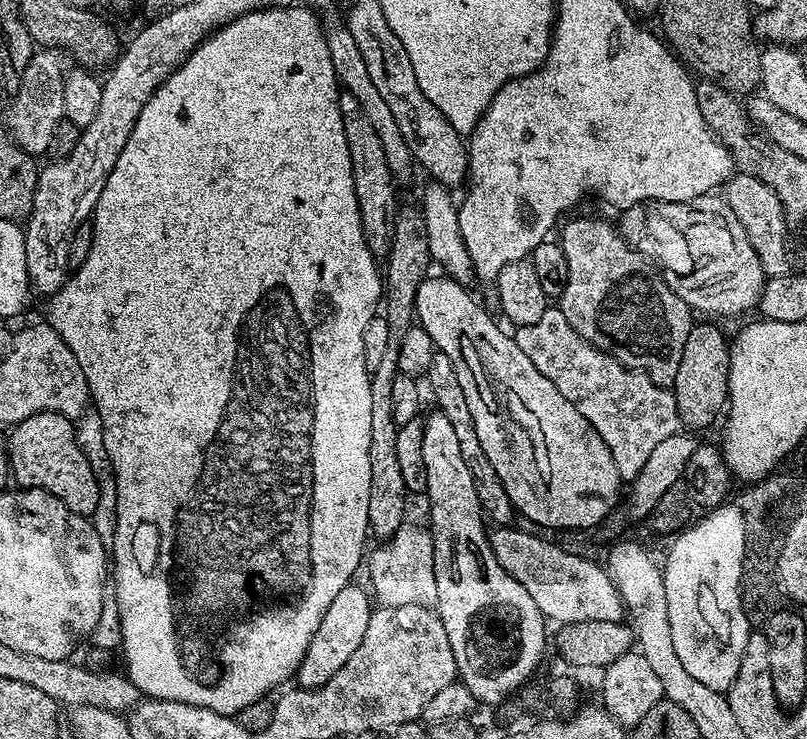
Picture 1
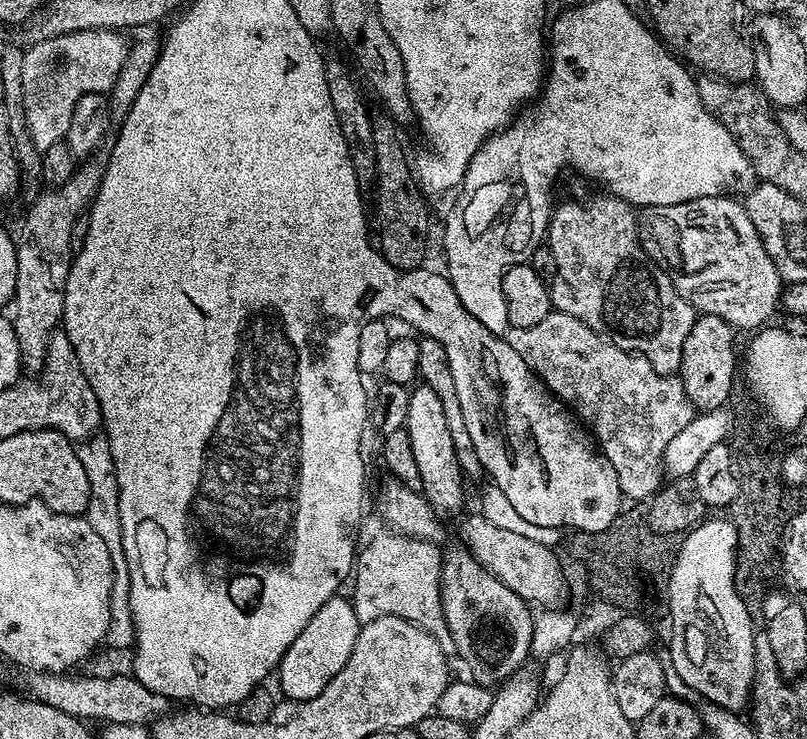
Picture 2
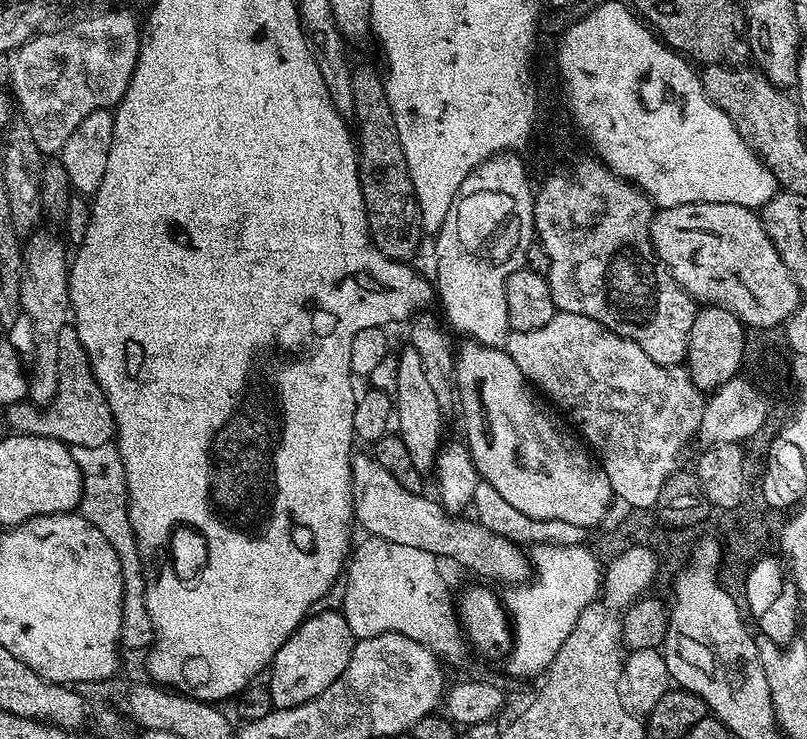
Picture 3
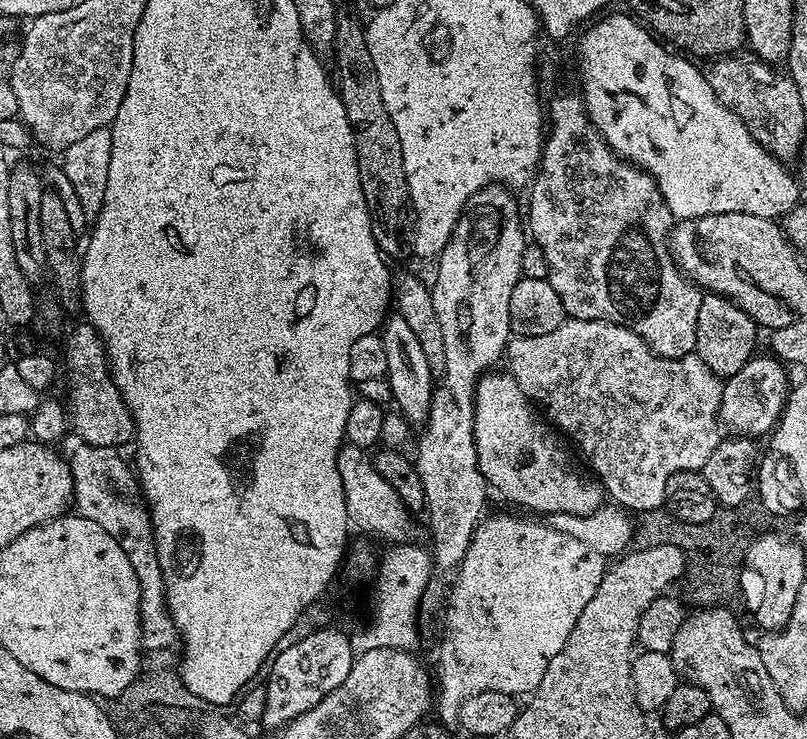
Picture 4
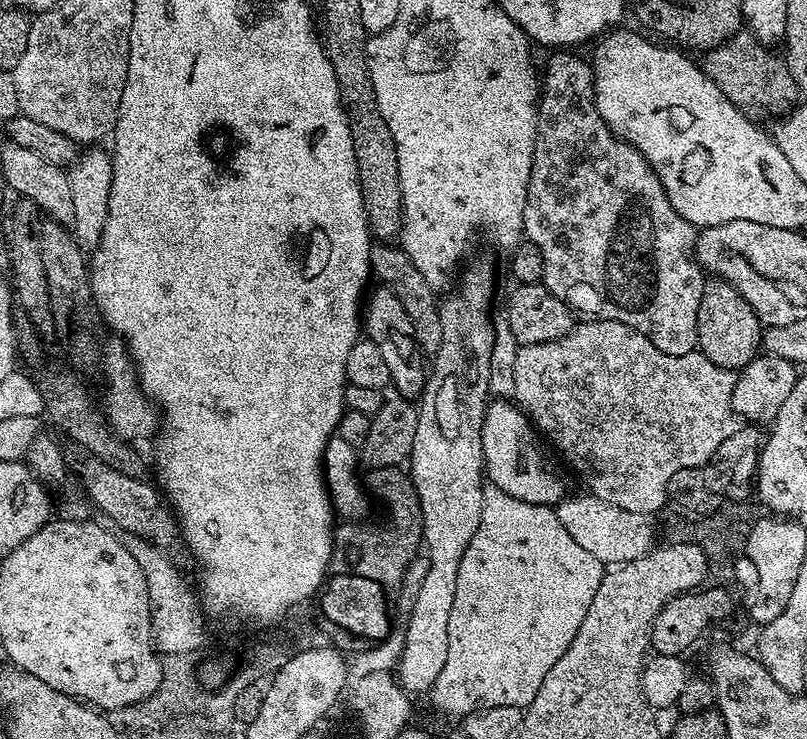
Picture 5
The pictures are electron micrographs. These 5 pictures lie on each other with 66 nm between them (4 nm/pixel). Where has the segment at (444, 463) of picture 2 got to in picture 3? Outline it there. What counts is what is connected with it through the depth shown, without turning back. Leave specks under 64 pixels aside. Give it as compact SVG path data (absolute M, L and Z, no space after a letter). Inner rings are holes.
M405 346L401 352L398 352L396 365L398 366L398 386L394 393L396 406L394 428L402 438L402 442L406 442L406 451L410 454L413 469L428 474L435 469L436 455L440 453L446 440L446 435L444 436L446 412L438 402L438 394L434 394L430 381L426 379L422 358L416 348Z

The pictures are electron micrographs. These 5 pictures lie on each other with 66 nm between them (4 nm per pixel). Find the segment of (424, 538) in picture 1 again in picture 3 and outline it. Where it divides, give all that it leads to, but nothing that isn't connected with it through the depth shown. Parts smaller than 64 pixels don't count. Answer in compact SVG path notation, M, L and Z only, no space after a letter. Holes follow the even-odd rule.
M367 537L362 546L353 549L346 568L346 588L340 611L346 618L347 625L355 639L365 640L378 634L394 632L404 637L413 638L420 645L435 653L440 662L447 667L462 666L470 657L467 641L462 635L462 626L454 600L450 598L447 584L442 578L439 559L429 551L415 549L388 539Z

